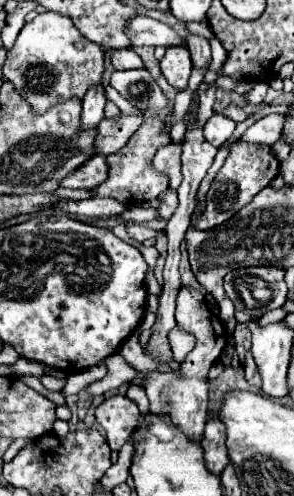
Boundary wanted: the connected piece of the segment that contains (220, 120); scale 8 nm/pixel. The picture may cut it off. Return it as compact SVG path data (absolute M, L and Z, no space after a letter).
M215 114L215 116L211 116L209 120L207 120L207 124L205 124L205 140L207 142L211 142L215 148L219 148L223 142L227 142L229 140L229 136L233 134L233 130L235 130L235 122L233 120L229 120L227 116L221 116L221 114Z

